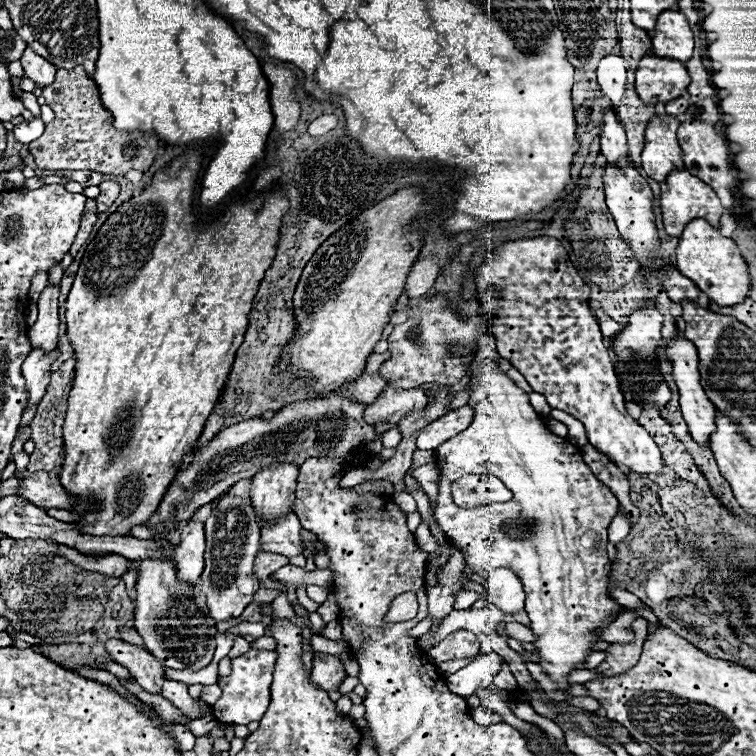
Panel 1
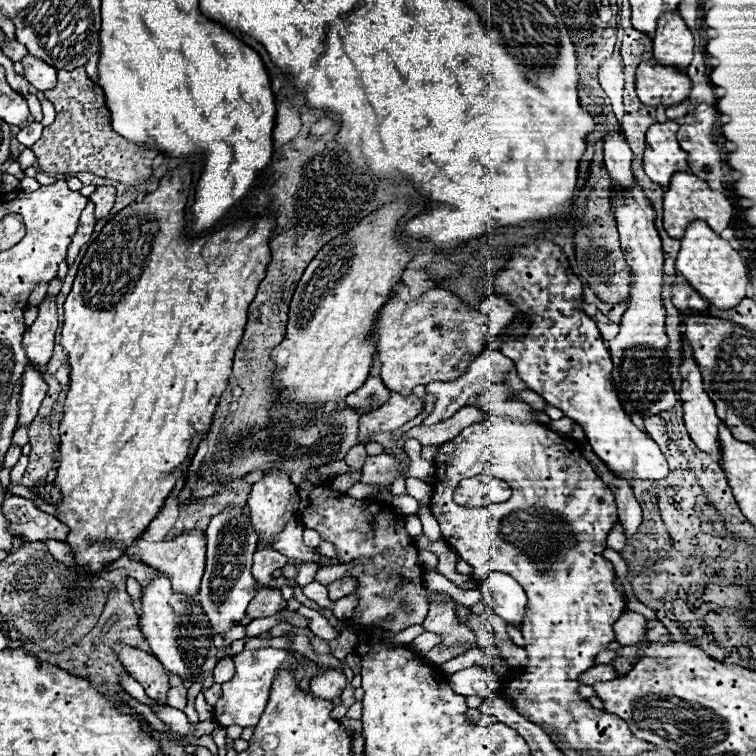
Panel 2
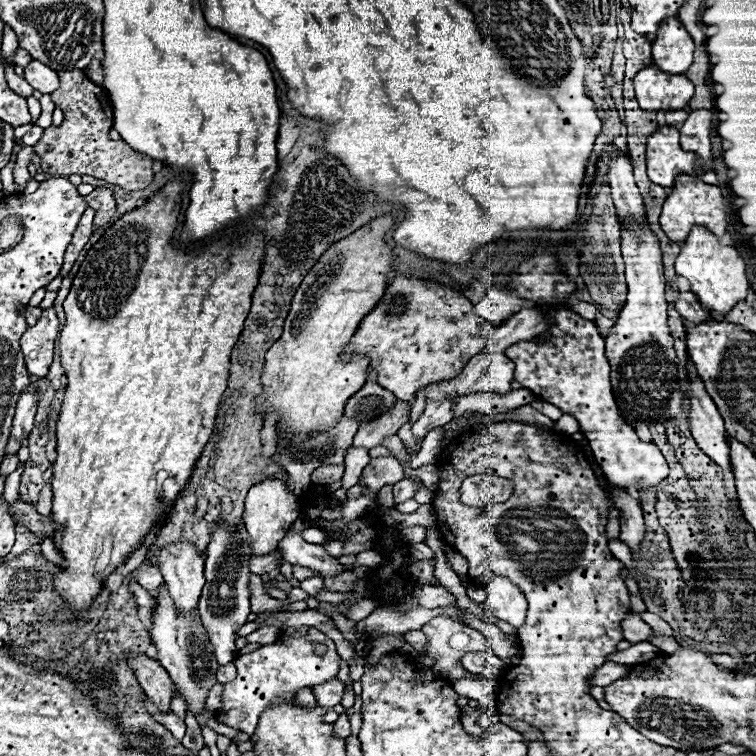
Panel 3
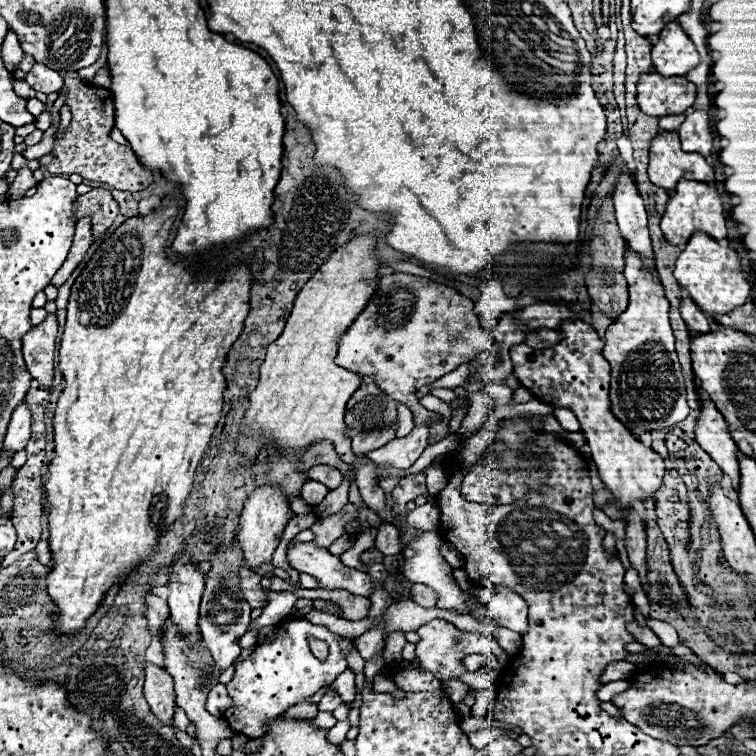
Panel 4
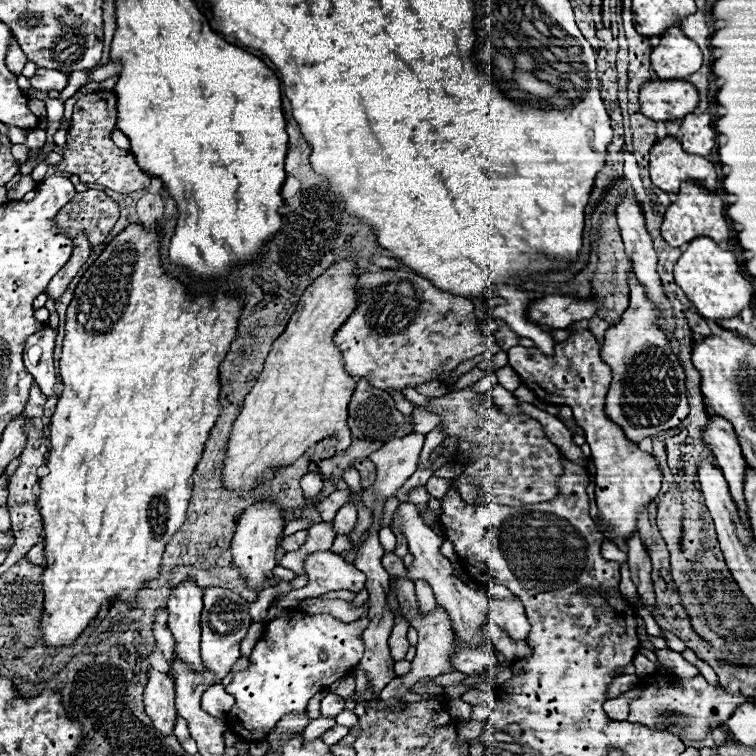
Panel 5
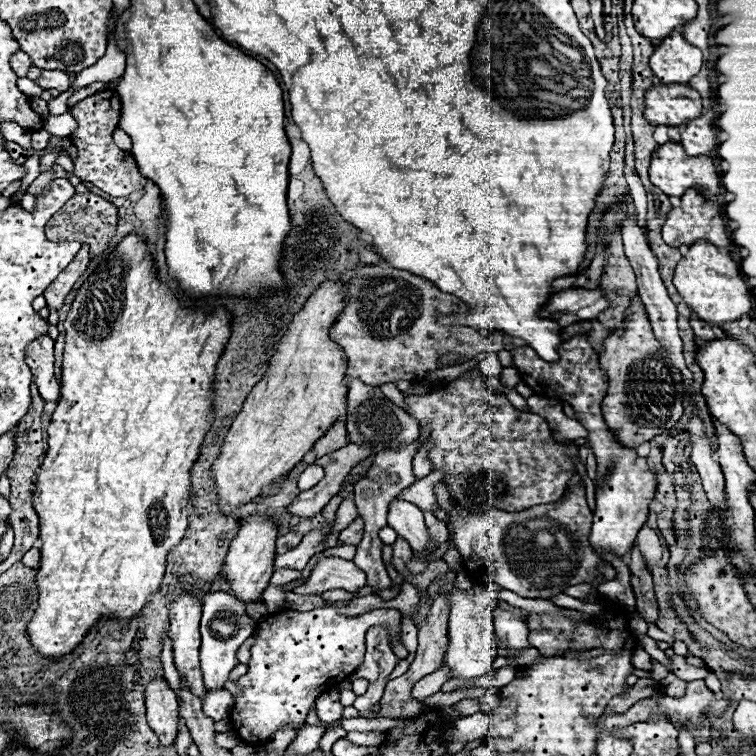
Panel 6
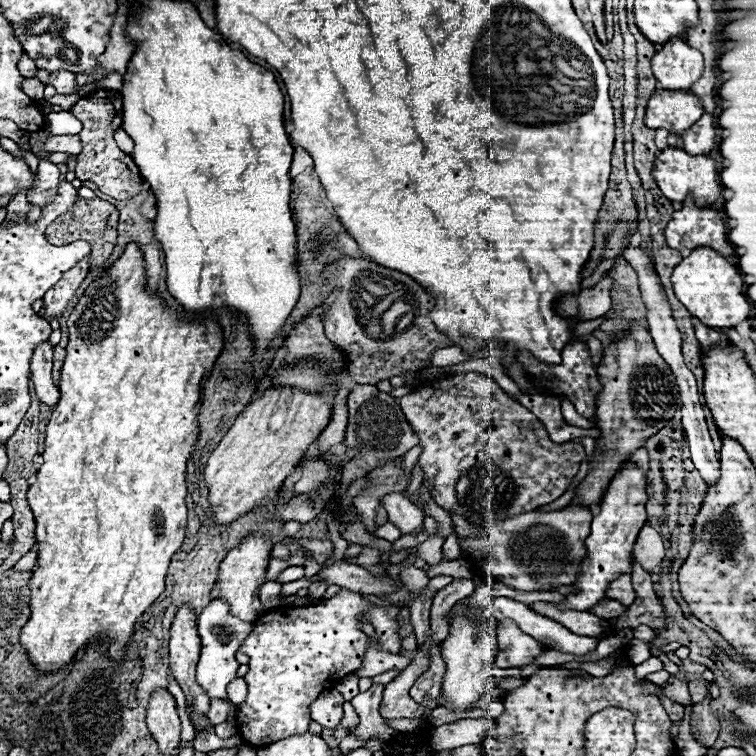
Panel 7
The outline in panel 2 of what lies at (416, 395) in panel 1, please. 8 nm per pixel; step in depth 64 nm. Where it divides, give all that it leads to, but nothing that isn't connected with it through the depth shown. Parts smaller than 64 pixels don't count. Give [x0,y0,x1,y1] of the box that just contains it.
[360,392,422,438]

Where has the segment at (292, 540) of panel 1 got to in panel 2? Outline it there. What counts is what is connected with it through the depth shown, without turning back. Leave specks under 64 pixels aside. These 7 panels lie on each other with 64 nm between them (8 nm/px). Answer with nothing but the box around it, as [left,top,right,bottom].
[268,520,320,562]

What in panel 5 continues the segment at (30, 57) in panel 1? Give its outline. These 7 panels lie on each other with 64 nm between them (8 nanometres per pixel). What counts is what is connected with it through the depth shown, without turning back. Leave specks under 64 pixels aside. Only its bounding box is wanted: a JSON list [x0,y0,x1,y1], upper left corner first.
[30,68,68,92]

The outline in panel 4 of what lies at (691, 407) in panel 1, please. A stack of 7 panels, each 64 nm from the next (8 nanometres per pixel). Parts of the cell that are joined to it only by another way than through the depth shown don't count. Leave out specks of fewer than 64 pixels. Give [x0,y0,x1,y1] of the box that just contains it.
[696,390,740,488]

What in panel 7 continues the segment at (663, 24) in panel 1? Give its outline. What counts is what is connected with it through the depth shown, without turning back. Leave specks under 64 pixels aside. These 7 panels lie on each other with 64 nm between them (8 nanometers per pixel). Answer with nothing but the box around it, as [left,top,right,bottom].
[652,38,702,90]

